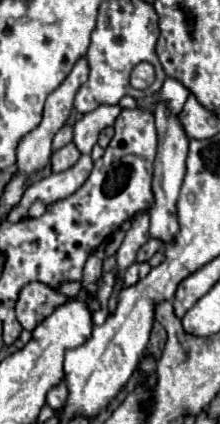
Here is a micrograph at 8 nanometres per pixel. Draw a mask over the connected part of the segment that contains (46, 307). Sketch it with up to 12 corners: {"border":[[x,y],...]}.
{"border":[[42,282],[20,290],[16,318],[32,332],[68,298]]}

